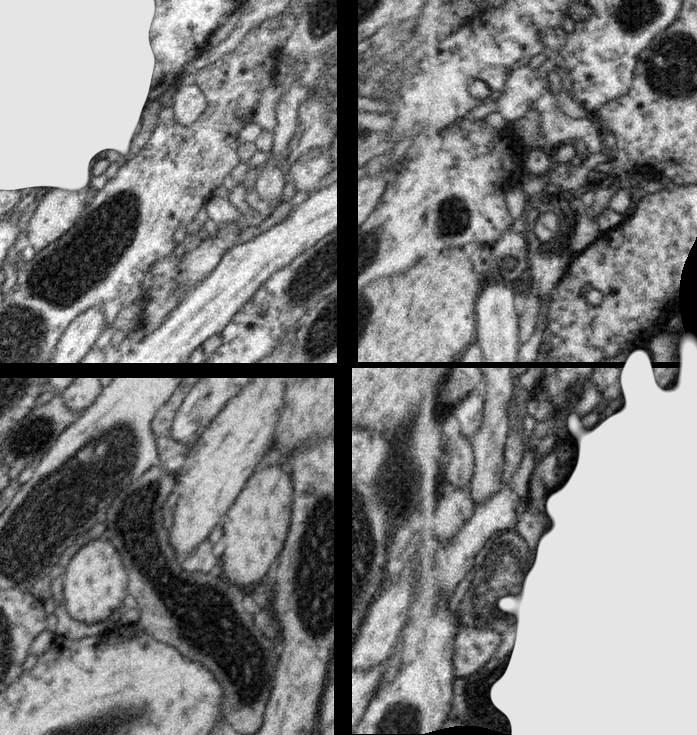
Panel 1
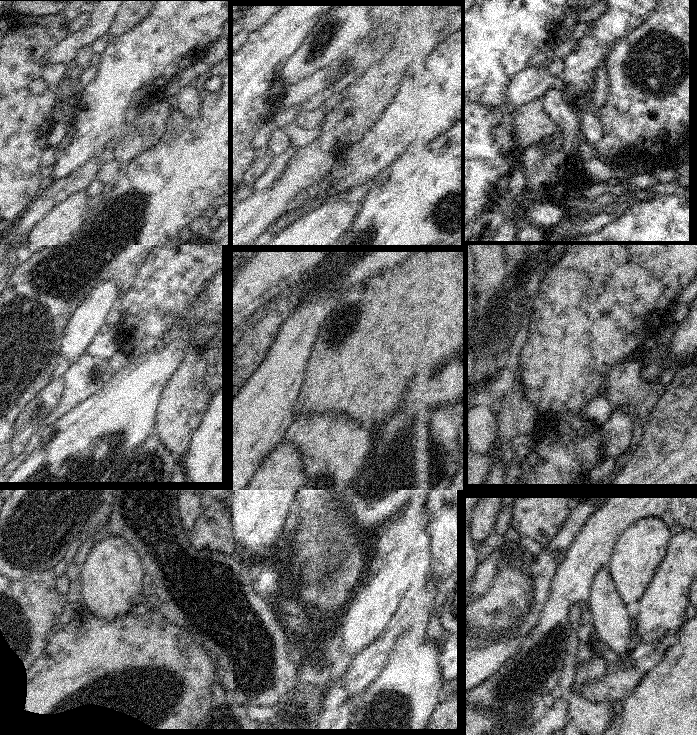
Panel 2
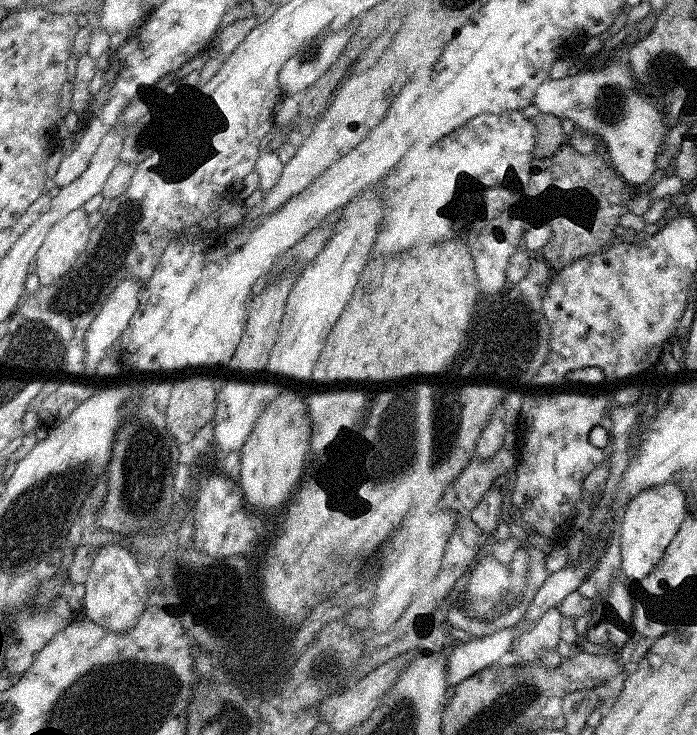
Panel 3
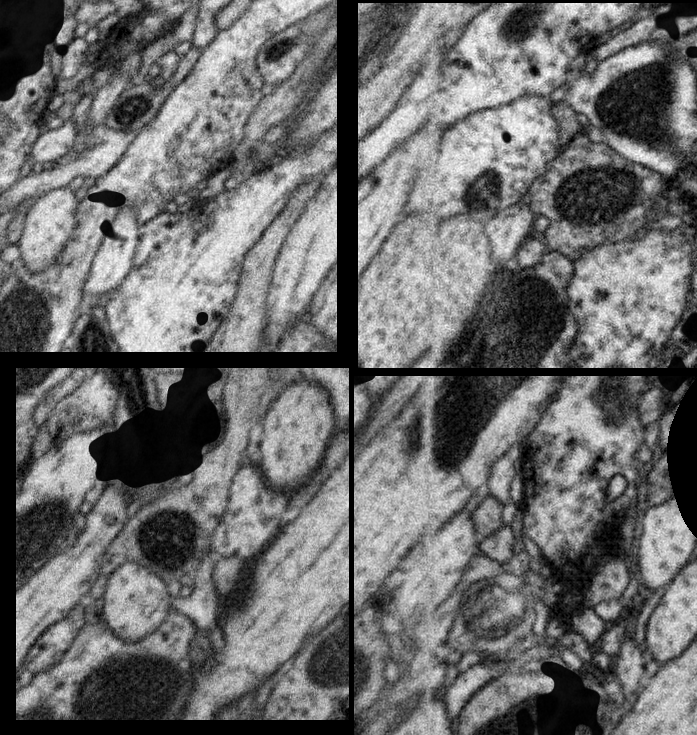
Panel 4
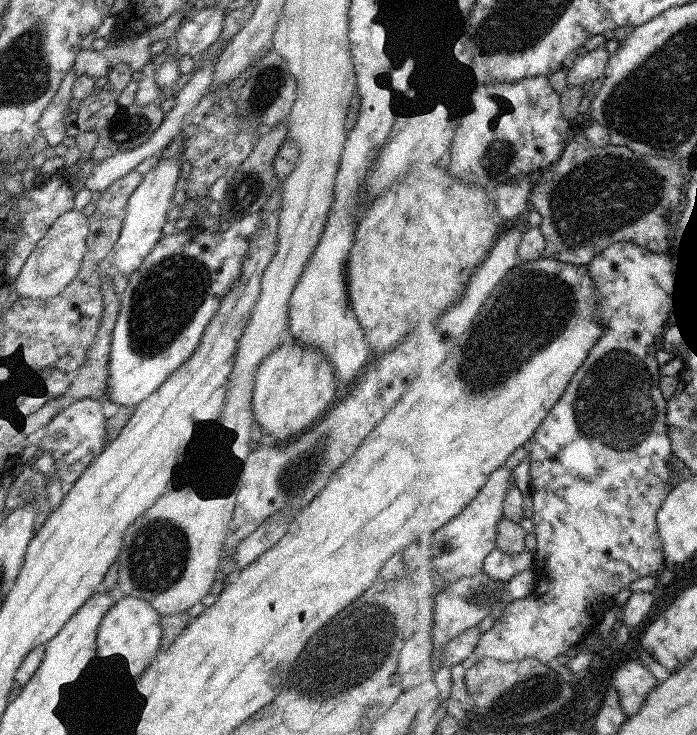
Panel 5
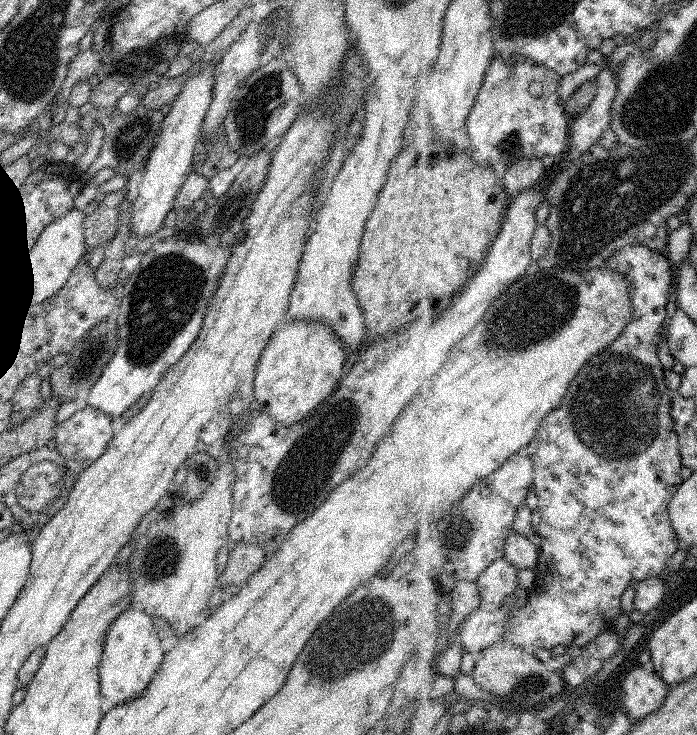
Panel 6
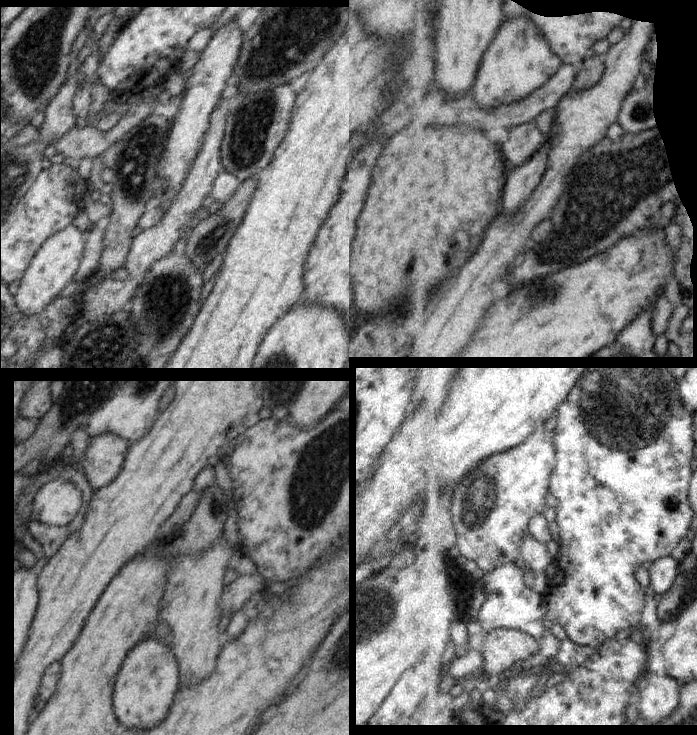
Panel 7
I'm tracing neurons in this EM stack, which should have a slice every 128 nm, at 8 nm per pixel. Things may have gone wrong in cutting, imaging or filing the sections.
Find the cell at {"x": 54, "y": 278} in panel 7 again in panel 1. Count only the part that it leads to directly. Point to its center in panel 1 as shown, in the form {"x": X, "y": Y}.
{"x": 63, "y": 205}

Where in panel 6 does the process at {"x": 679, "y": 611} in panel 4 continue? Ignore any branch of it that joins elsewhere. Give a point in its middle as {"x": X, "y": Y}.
{"x": 680, "y": 648}

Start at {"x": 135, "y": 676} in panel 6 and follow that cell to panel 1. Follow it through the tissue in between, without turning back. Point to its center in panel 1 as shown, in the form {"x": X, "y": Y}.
{"x": 96, "y": 583}

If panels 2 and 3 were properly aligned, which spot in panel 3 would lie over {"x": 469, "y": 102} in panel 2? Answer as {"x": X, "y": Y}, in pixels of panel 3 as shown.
{"x": 477, "y": 115}

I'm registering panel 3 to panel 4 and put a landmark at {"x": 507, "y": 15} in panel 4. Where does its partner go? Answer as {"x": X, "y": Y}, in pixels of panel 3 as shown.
{"x": 498, "y": 19}

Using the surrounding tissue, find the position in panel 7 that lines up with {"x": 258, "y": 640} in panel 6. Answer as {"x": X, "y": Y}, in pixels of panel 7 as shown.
{"x": 271, "y": 653}

